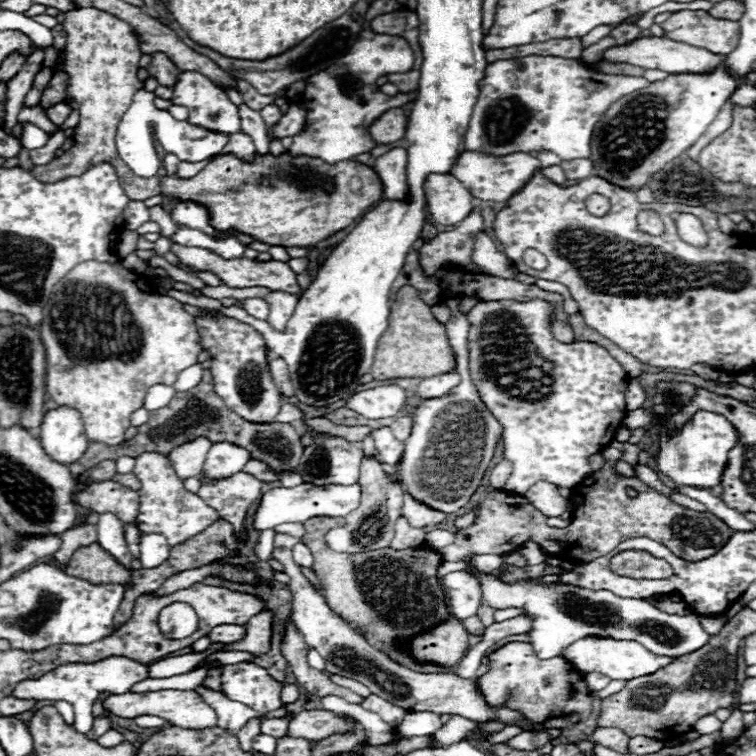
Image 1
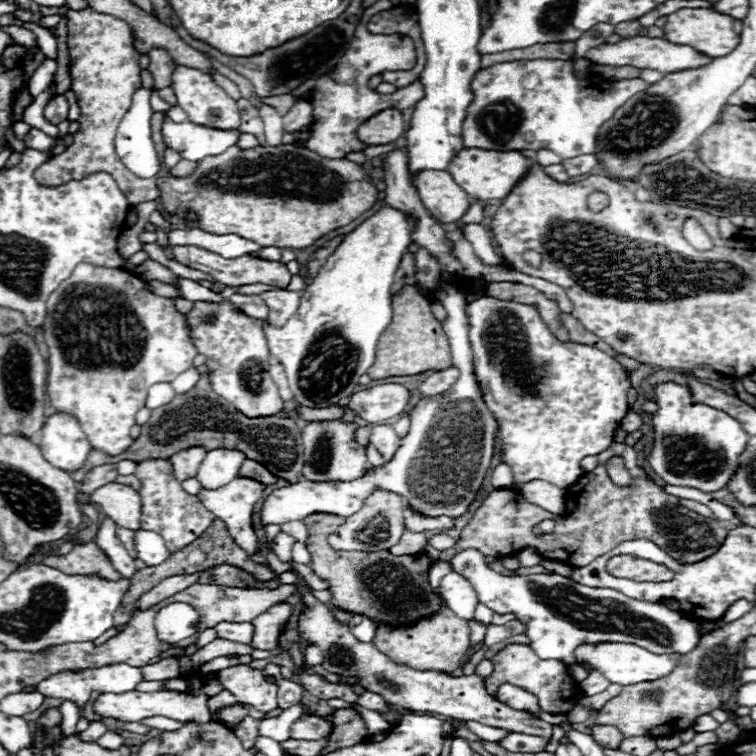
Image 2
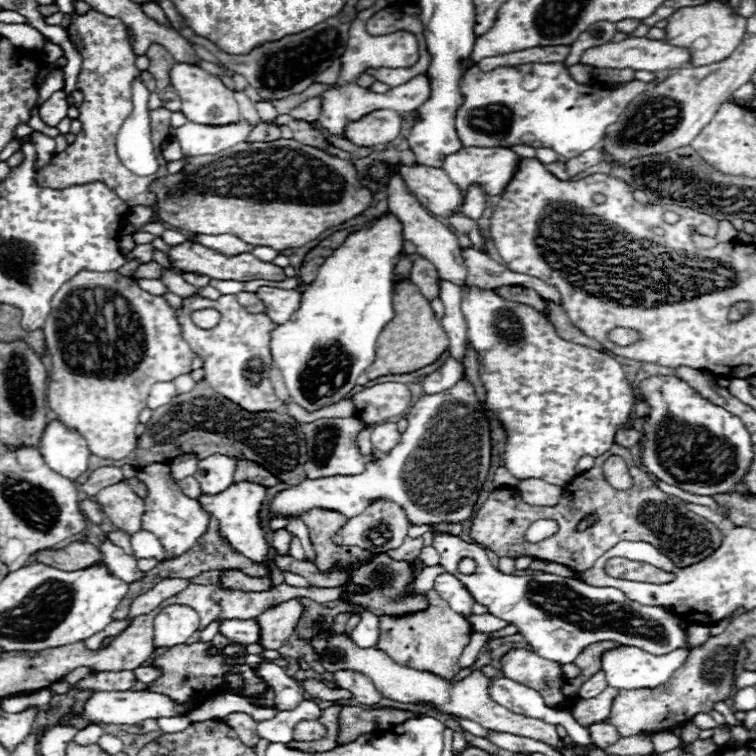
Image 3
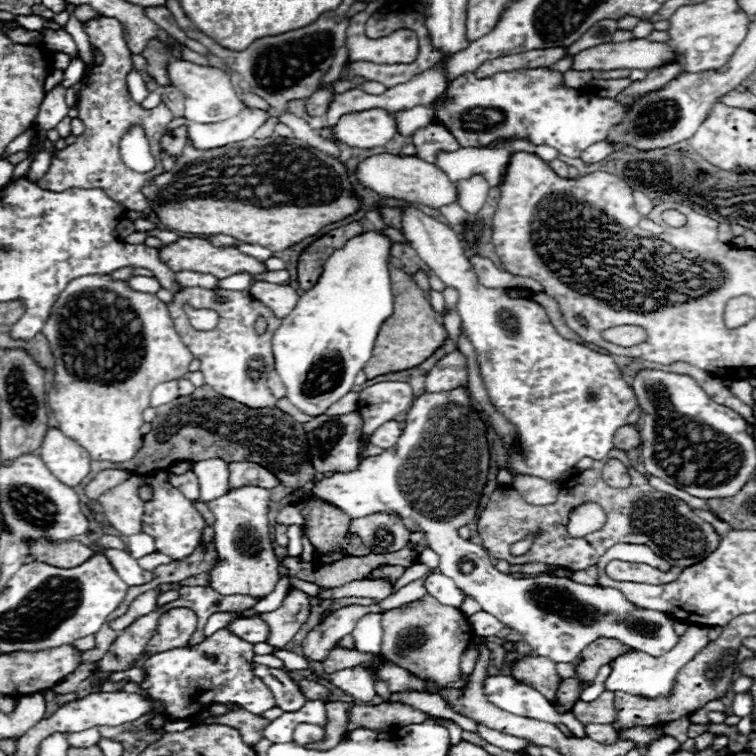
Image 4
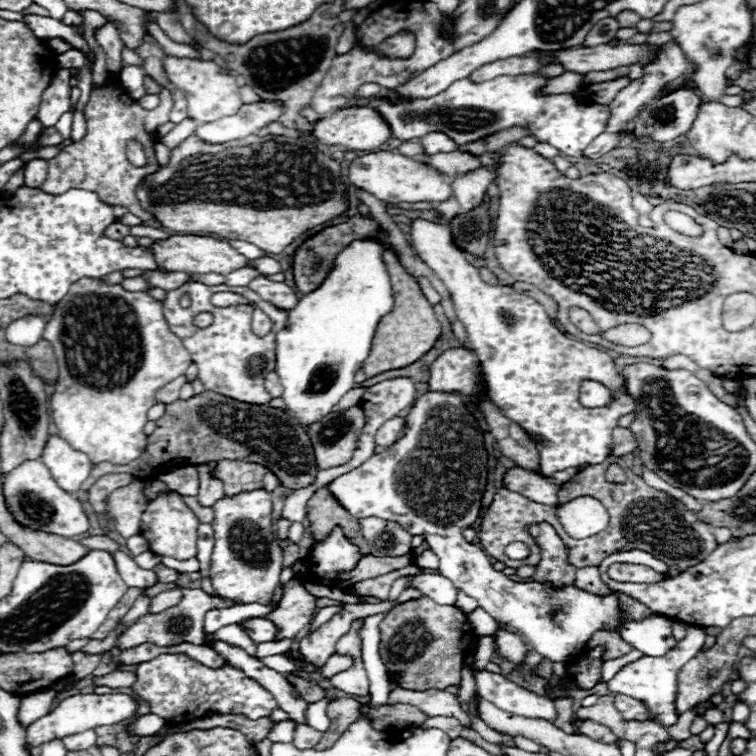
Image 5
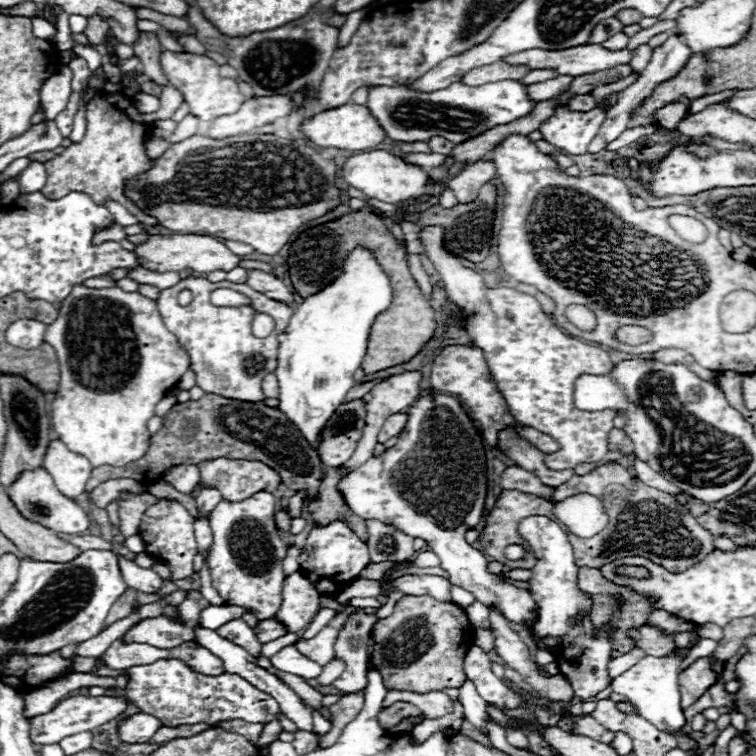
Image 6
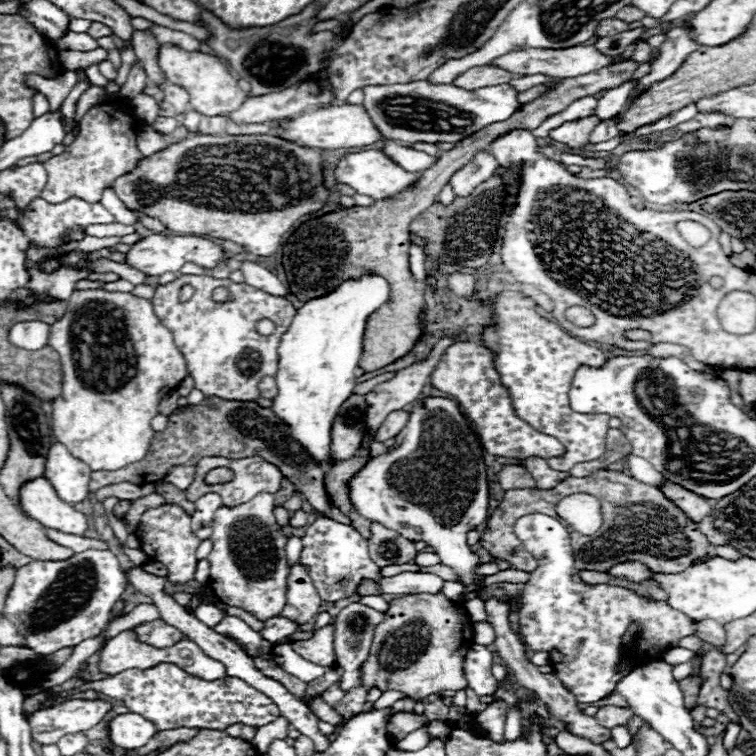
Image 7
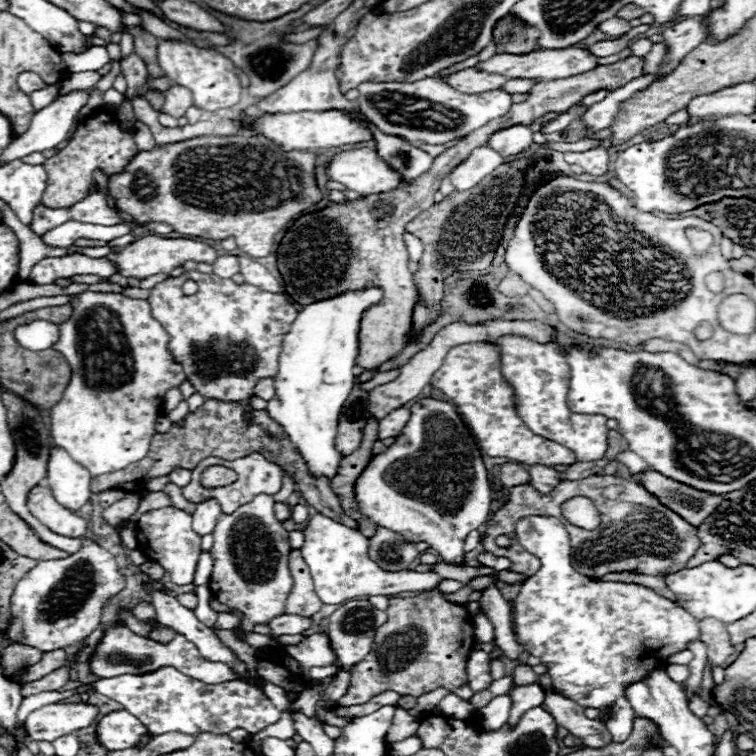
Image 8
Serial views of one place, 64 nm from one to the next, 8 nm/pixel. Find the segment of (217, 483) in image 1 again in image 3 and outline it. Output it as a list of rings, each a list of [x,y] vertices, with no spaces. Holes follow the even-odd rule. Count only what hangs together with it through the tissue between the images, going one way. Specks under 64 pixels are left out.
[[[238,482],[238,484],[232,484],[228,486],[226,490],[222,490],[222,494],[202,494],[198,500],[200,504],[204,506],[204,510],[208,510],[214,518],[218,518],[220,522],[220,534],[224,534],[224,538],[228,540],[228,544],[248,556],[250,560],[258,562],[258,564],[266,564],[268,562],[268,544],[266,544],[266,538],[264,538],[264,530],[260,526],[260,508],[262,508],[262,502],[264,502],[264,496],[266,496],[266,488],[264,486],[258,486],[254,482]]]

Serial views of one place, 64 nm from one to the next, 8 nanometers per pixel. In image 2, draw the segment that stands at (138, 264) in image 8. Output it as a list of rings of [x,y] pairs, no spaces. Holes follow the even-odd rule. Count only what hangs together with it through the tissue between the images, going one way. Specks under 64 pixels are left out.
[[[172,246],[172,252],[174,252],[176,262],[180,262],[188,268],[206,272],[206,274],[214,276],[216,282],[226,284],[226,286],[244,286],[244,284],[258,284],[260,282],[260,284],[270,284],[274,288],[288,288],[288,284],[292,280],[292,274],[288,272],[286,264],[282,264],[282,262],[270,262],[270,260],[262,260],[262,258],[254,258],[254,256],[240,256],[240,258],[226,260],[210,250],[196,248],[196,246]]]

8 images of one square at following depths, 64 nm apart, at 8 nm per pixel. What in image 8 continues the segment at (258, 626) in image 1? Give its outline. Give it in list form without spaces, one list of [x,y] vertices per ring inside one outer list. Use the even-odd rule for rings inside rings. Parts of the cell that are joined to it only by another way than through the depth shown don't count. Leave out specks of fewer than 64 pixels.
[[[294,550],[290,554],[290,574],[294,578],[294,586],[290,590],[284,614],[298,614],[298,616],[304,616],[304,618],[314,616],[320,610],[322,602],[314,592],[310,572],[308,572],[308,566],[304,564],[304,560],[302,560],[300,550]]]

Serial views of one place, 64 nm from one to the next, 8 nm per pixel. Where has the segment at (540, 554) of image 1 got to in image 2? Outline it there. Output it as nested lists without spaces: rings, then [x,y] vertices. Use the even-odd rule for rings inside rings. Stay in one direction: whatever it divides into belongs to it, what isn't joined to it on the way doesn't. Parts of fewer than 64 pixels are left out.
[[[524,548],[518,552],[518,558],[520,558],[520,566],[536,566],[540,564],[544,558],[536,552],[536,548]]]

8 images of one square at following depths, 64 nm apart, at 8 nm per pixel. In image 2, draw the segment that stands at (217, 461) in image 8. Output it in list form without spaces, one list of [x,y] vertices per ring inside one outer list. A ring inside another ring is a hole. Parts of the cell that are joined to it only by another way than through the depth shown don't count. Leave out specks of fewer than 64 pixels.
[[[244,460],[244,466],[240,468],[240,476],[246,476],[246,478],[252,478],[252,480],[258,480],[262,484],[274,484],[278,482],[278,478],[274,474],[270,474],[264,466],[260,466],[260,462],[252,462],[252,460]]]

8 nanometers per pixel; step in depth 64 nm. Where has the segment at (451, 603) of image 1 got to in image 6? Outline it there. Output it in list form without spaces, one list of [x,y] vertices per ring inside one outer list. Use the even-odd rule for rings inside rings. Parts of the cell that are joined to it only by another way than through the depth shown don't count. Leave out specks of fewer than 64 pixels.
[[[402,576],[390,584],[390,588],[398,588],[402,594],[412,596],[432,596],[440,602],[452,602],[450,596],[450,582],[442,576]]]

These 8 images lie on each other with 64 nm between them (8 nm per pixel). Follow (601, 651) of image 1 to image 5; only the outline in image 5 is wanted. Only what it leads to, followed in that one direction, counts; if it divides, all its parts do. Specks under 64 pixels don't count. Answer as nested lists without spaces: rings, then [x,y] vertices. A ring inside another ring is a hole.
[[[688,626],[686,636],[666,656],[658,656],[658,658],[642,656],[636,662],[630,662],[630,664],[622,666],[616,672],[616,676],[606,682],[608,690],[614,692],[614,694],[628,694],[630,698],[636,698],[636,700],[644,702],[650,708],[650,712],[656,716],[654,718],[656,724],[660,724],[660,726],[672,726],[672,724],[676,724],[676,720],[678,720],[676,710],[674,710],[676,688],[678,688],[676,676],[678,676],[680,668],[700,652],[700,648],[704,646],[704,640],[706,640],[704,628],[700,628],[700,626]]]

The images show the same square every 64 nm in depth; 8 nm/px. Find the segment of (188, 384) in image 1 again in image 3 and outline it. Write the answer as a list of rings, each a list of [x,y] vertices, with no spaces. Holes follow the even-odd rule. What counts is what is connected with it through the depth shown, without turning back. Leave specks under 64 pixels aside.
[[[182,374],[180,378],[176,378],[174,380],[174,386],[176,386],[176,392],[178,394],[186,394],[190,388],[194,388],[194,380],[192,380],[192,376],[190,374]]]

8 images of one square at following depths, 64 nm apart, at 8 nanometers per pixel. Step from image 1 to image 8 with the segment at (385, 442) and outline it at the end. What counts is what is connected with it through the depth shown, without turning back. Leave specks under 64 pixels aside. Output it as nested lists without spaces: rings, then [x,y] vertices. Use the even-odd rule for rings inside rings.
[[[408,408],[392,410],[392,414],[388,414],[386,418],[382,418],[380,424],[378,424],[378,440],[398,436],[408,420],[410,420],[410,410]]]

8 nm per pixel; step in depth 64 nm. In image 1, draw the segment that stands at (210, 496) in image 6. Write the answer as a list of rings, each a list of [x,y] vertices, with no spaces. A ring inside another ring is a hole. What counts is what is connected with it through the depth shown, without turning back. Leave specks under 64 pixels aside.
[[[216,442],[204,462],[204,474],[208,474],[208,478],[228,478],[240,472],[248,460],[252,460],[252,454],[246,448],[230,442]]]

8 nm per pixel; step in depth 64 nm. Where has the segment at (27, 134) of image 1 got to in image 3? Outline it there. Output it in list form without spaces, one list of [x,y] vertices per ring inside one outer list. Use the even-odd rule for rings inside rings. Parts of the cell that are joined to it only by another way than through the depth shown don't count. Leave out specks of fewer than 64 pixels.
[[[32,132],[28,136],[28,142],[34,142],[36,146],[36,154],[40,154],[40,162],[36,162],[36,170],[40,170],[40,166],[46,166],[52,156],[54,156],[54,138],[42,134],[42,132]]]

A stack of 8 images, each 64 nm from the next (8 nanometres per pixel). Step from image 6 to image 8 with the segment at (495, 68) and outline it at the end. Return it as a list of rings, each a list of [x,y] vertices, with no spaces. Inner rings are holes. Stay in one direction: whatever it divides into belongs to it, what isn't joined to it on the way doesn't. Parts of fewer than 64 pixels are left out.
[[[462,70],[460,74],[452,74],[452,78],[446,78],[444,82],[464,94],[480,94],[484,90],[500,88],[508,78],[502,74],[488,74],[484,70]]]

